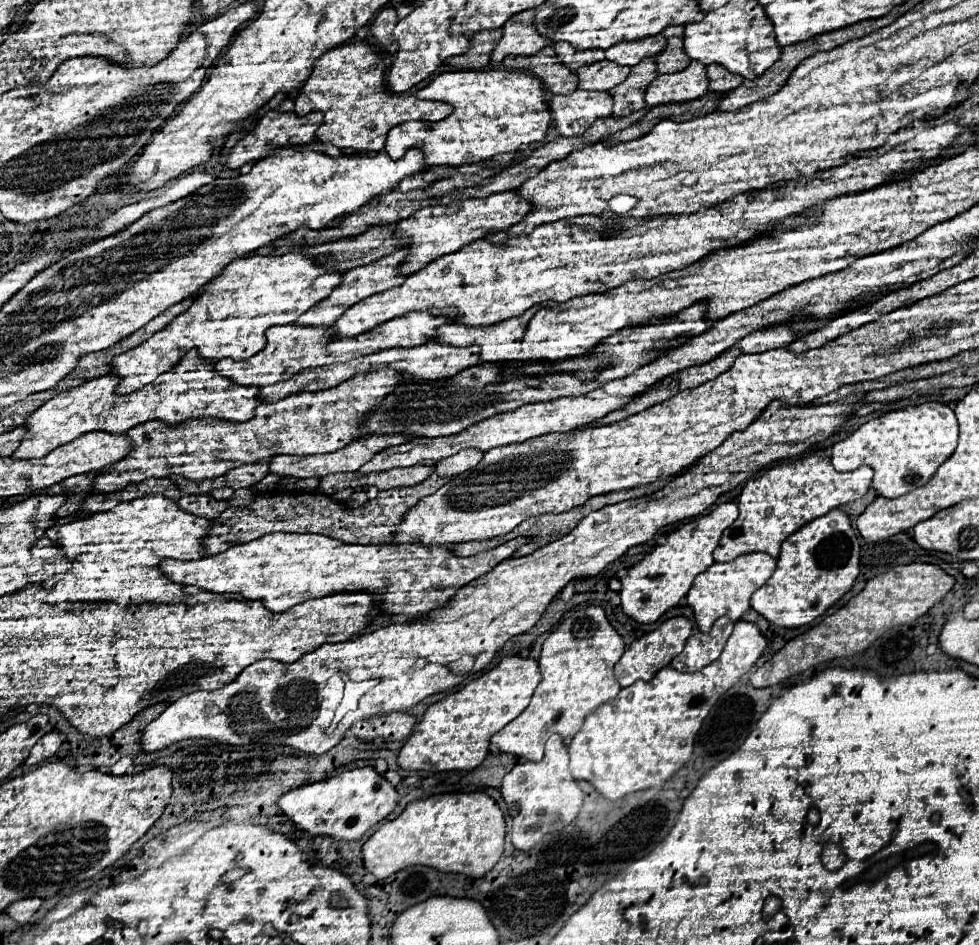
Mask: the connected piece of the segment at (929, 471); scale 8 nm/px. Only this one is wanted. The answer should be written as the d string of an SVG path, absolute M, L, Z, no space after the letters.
M925 402L865 422L845 440L833 446L831 464L839 472L855 470L863 464L871 466L875 470L873 488L877 494L897 498L927 484L939 464L943 464L955 452L957 436L959 430L953 410L941 402Z

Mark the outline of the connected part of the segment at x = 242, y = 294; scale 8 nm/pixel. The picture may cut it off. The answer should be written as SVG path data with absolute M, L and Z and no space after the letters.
M293 250L283 256L245 256L239 260L233 260L223 274L219 274L215 280L205 284L203 294L199 294L191 308L177 316L165 330L153 334L147 342L143 342L137 348L131 348L119 356L113 358L113 372L121 378L121 384L117 388L119 394L131 394L145 384L153 382L159 374L169 372L191 348L197 348L203 358L209 360L221 360L221 358L233 358L233 360L245 360L255 356L261 348L265 348L265 330L279 324L293 324L303 312L307 312L311 306L325 300L339 284L341 274L335 268L325 266L327 256L309 258L301 250Z

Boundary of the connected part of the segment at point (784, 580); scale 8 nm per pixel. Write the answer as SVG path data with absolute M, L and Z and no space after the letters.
M835 508L793 532L781 546L777 570L751 596L751 608L771 624L783 628L799 628L823 616L859 576L859 536L849 516Z

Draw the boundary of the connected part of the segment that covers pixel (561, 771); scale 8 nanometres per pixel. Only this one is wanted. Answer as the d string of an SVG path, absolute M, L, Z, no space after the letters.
M559 734L545 744L541 762L519 762L505 774L501 786L503 800L511 814L511 842L517 850L531 850L545 834L559 832L575 820L583 806L583 792L569 772L569 752Z

